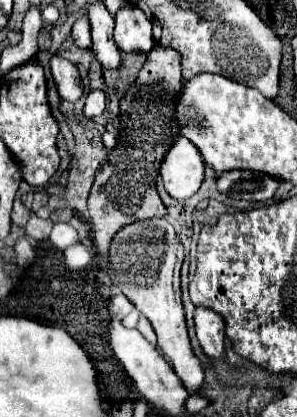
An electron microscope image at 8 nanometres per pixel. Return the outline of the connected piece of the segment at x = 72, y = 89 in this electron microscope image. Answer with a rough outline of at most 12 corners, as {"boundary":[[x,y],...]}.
{"boundary":[[52,57],[52,77],[64,101],[78,101],[84,93],[78,67]]}

